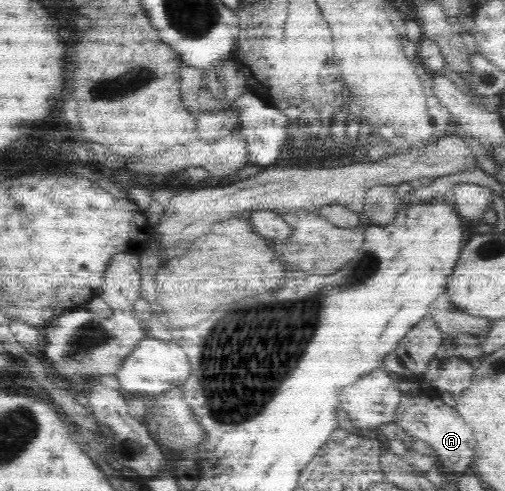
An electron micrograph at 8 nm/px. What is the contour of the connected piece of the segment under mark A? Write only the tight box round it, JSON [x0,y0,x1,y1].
[392,386,478,473]

